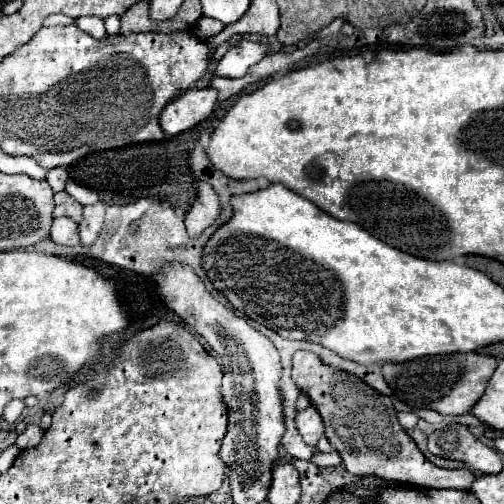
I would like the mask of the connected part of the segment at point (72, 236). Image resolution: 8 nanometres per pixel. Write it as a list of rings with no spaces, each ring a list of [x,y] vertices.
[[[56,218],[52,222],[52,228],[50,228],[50,240],[54,240],[56,244],[64,244],[64,246],[76,246],[76,244],[80,244],[78,224],[74,224],[74,220]]]

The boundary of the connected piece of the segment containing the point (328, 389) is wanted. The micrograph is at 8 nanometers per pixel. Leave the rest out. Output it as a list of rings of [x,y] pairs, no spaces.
[[[300,350],[292,358],[292,380],[320,412],[324,434],[340,452],[342,462],[350,474],[376,476],[386,482],[406,482],[422,488],[470,490],[474,474],[466,468],[444,470],[428,462],[414,440],[398,424],[392,400],[370,388],[364,380],[358,380],[358,376],[332,368],[324,364],[320,356]]]

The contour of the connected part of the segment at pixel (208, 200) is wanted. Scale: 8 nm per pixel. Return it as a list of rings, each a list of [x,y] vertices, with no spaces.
[[[198,182],[198,198],[192,202],[186,214],[186,230],[192,238],[198,238],[210,224],[220,218],[220,198],[206,182]]]

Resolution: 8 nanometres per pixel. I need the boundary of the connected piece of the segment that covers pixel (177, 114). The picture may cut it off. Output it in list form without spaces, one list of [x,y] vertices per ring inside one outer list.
[[[192,88],[164,108],[164,112],[160,114],[160,126],[168,136],[178,136],[180,132],[194,128],[196,124],[206,120],[214,112],[216,104],[218,90]]]

